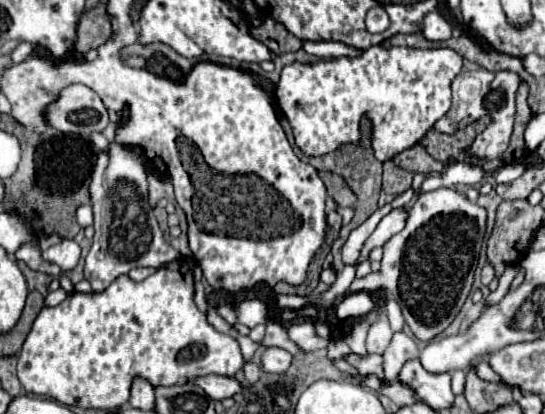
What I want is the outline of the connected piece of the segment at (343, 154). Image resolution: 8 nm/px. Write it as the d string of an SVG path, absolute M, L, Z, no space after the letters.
M364 116L362 122L360 122L360 130L362 130L360 142L340 146L336 152L322 156L322 164L316 166L318 170L330 170L330 172L340 174L340 176L348 182L348 186L352 186L352 190L354 190L356 196L358 196L358 202L356 202L356 214L354 214L352 222L348 224L346 230L340 230L340 236L338 236L338 238L334 240L334 244L332 244L334 268L336 268L338 272L344 268L340 250L342 250L342 246L344 246L344 242L346 242L346 238L348 238L348 234L350 234L356 226L360 226L370 214L374 214L374 212L378 210L378 194L380 194L380 188L382 188L382 162L374 156L374 148L372 148L372 142L370 142L370 138L372 138L372 122L370 122L366 116Z

